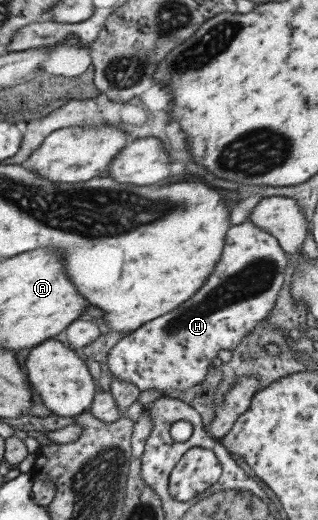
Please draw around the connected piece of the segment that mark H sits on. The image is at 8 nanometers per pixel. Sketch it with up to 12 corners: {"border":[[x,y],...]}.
{"border":[[246,220],[195,295],[107,351],[140,392],[190,389],[270,314],[288,264]]}

